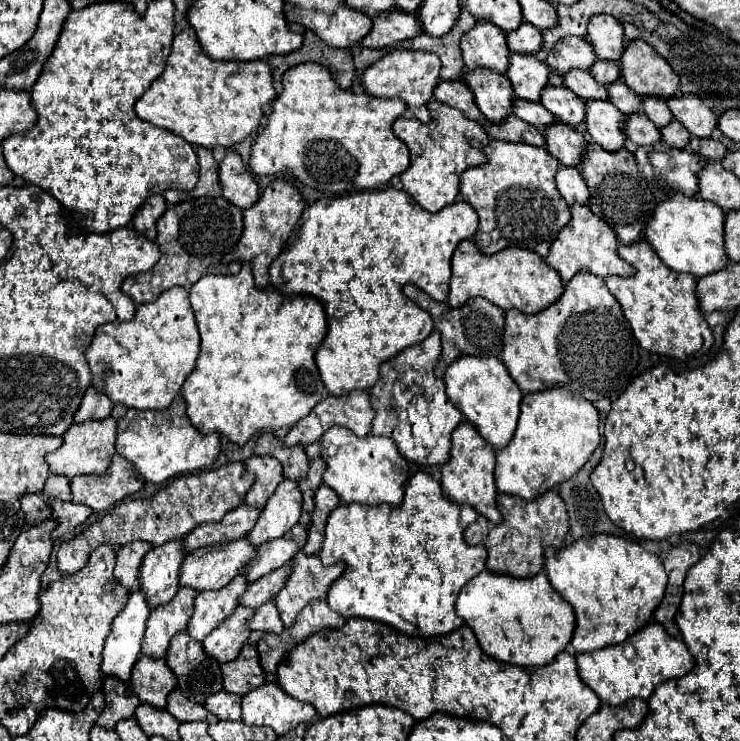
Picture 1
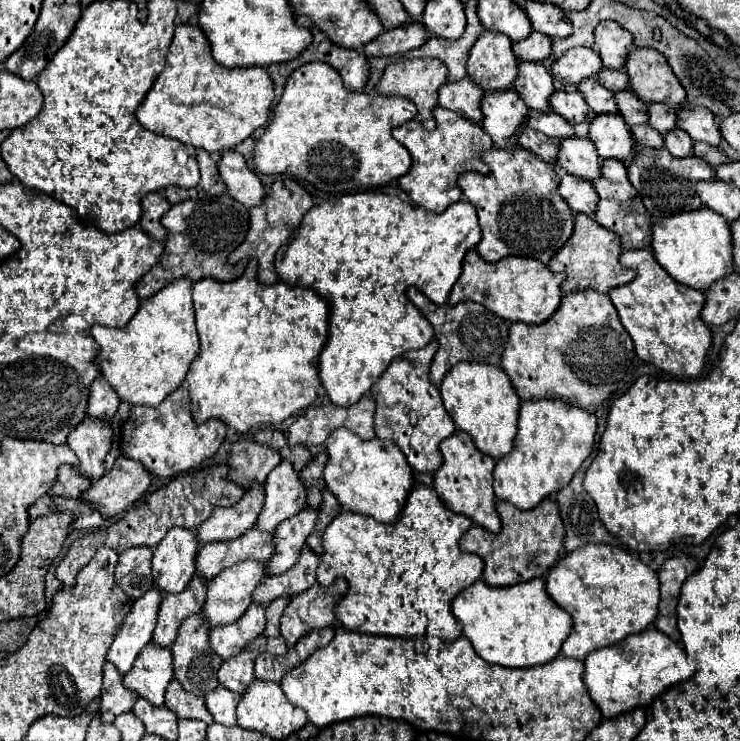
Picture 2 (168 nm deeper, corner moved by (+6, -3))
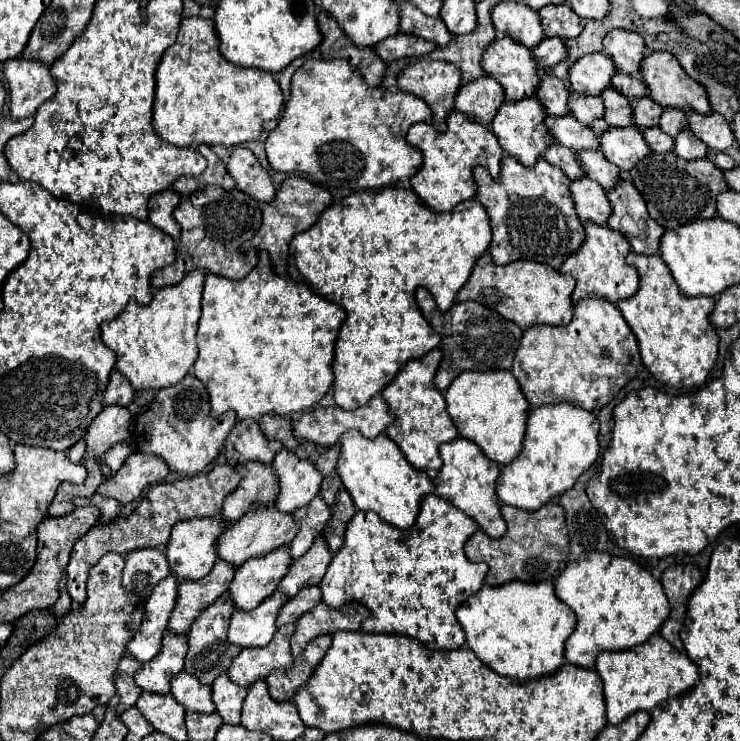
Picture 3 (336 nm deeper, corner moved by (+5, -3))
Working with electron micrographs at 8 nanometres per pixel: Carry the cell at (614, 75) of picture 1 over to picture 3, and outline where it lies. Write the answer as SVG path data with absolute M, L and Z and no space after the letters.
M617 72L613 76L613 88L617 92L621 92L629 100L643 98L647 94L647 86L645 86L645 82L639 76L625 76L621 72Z

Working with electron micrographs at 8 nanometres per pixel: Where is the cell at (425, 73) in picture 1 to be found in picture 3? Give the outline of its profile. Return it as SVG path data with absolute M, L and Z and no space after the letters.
M421 58L409 64L399 76L399 88L411 92L431 106L431 124L445 130L445 118L455 108L455 96L461 88L461 70L455 64Z

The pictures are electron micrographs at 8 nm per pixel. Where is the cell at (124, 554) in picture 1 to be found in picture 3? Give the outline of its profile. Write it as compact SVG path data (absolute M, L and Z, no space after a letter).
M155 548L133 550L133 554L125 556L123 586L141 598L149 598L155 584L169 574L171 570L165 554Z

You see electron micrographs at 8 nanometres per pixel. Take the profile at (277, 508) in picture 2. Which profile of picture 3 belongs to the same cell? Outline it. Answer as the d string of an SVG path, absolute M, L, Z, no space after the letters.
M283 448L273 460L273 468L279 476L279 494L275 502L281 512L293 514L317 496L323 476L313 460L299 460L291 450Z

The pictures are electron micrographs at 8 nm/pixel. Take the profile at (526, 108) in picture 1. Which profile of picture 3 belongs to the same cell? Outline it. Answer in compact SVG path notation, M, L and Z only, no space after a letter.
M549 116L545 124L553 138L567 148L573 148L577 152L599 150L599 138L593 134L593 130L577 122L573 116Z

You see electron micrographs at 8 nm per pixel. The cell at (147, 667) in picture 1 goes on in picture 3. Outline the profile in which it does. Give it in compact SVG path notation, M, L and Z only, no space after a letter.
M167 632L163 638L161 652L151 662L145 662L135 674L137 686L155 694L169 694L171 678L183 670L185 654L187 636Z

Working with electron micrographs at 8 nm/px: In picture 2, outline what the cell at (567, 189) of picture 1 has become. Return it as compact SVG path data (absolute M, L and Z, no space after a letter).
M564 174L558 184L558 192L574 212L582 212L590 216L594 214L598 204L598 194L588 180L572 174Z

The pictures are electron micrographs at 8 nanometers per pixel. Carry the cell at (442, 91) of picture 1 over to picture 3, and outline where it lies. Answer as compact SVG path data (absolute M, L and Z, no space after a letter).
M483 76L461 86L455 98L455 110L463 112L469 120L479 122L481 126L489 126L503 102L505 90L501 90L501 84L495 78Z

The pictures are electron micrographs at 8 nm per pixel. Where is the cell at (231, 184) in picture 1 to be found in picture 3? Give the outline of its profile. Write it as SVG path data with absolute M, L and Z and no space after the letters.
M241 146L233 148L227 170L245 194L257 198L259 202L271 202L275 198L275 184L251 150Z

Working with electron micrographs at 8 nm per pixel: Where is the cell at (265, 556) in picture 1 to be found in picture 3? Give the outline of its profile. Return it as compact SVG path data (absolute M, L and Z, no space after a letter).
M321 496L313 498L307 506L303 506L301 510L297 510L293 514L295 522L301 526L295 540L289 546L293 558L303 556L311 548L315 536L325 528L329 516L331 516L331 508L325 504L325 500Z

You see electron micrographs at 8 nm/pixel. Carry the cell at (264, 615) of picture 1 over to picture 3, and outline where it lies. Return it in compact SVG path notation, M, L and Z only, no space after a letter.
M307 586L297 596L293 596L293 598L287 600L287 604L279 612L277 626L281 628L281 626L285 626L289 622L297 622L297 618L301 618L309 610L313 610L319 602L321 602L321 590L319 590L319 586Z

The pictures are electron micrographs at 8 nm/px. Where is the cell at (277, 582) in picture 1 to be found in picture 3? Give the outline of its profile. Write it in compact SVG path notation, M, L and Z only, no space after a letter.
M317 536L313 546L309 548L307 554L303 554L301 558L297 558L287 576L281 580L279 590L285 592L289 598L295 596L299 590L303 590L305 586L313 586L319 584L321 578L327 572L327 566L331 562L331 550L327 550L327 542L323 536Z

